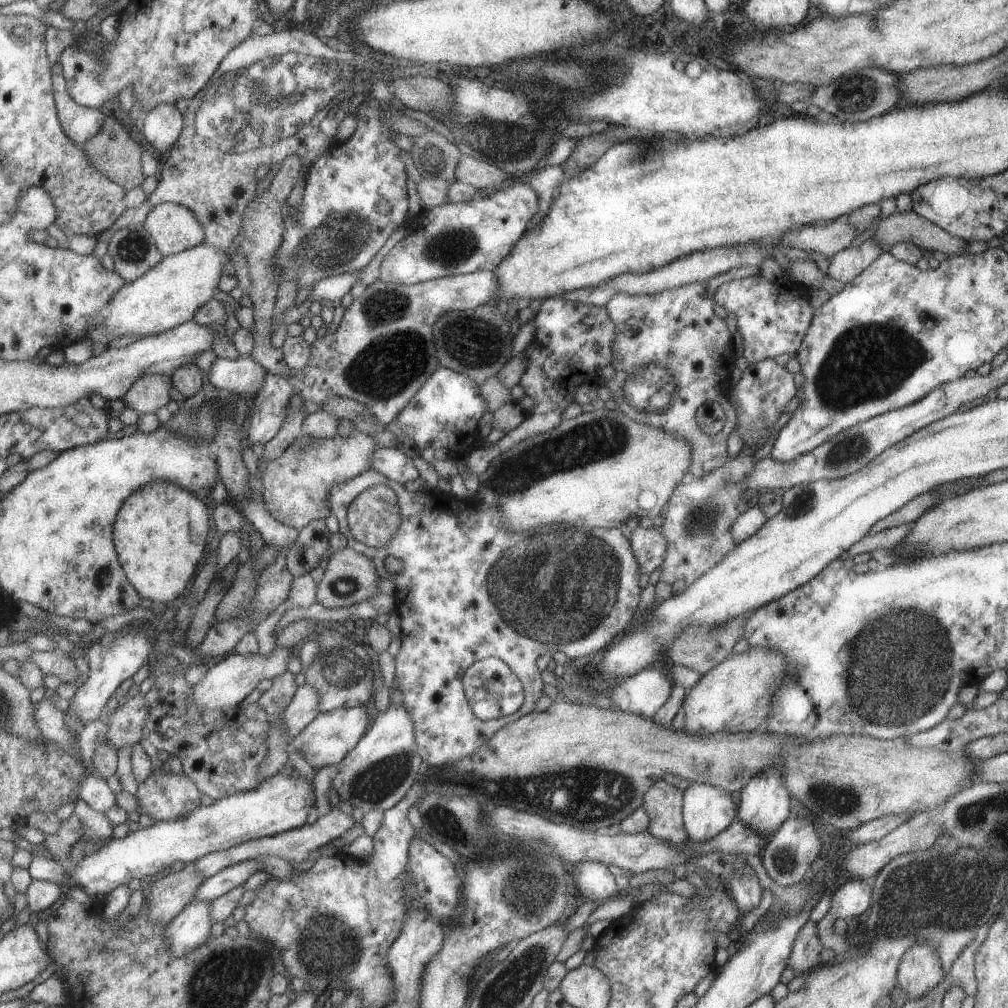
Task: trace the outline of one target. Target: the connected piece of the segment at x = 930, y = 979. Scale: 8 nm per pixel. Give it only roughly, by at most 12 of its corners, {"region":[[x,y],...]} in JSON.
{"region":[[915,943],[901,955],[896,984],[905,997],[942,980],[938,952]]}

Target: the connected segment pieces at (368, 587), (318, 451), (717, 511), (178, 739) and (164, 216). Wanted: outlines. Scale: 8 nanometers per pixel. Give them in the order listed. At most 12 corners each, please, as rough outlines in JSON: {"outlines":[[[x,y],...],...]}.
{"outlines":[[[328,548],[315,603],[345,608],[379,593],[375,567]],[[303,434],[258,461],[290,527],[327,518],[333,485],[373,469],[373,435]],[[742,446],[679,483],[657,528],[658,580],[689,586],[737,543],[748,509],[740,483],[756,465]],[[182,670],[144,694],[142,736],[214,801],[262,781],[258,703],[198,708]],[[152,206],[143,226],[163,257],[204,239],[194,214]]]}

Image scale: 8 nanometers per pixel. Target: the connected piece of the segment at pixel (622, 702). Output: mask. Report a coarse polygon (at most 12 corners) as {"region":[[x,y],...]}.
{"region":[[645,668],[613,688],[613,709],[652,718],[669,694],[661,670]]}

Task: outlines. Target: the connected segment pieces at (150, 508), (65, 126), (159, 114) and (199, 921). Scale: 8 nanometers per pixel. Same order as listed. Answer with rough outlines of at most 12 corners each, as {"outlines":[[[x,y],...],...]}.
{"outlines":[[[165,481],[134,491],[112,536],[124,575],[159,604],[187,593],[207,508]],[[59,62],[53,66],[56,114],[76,145],[99,133],[100,109],[69,96]],[[174,105],[142,113],[142,134],[157,154],[169,152],[183,128]],[[191,899],[163,936],[180,957],[203,944],[211,900]]]}

